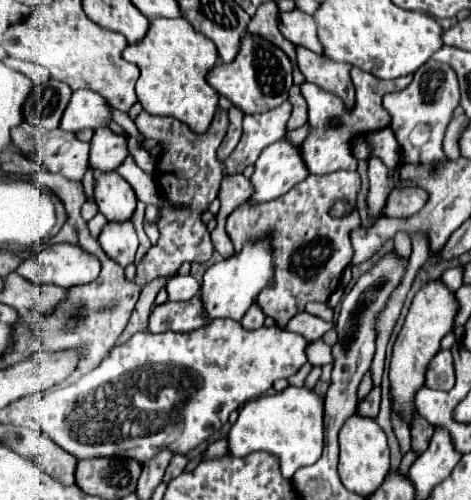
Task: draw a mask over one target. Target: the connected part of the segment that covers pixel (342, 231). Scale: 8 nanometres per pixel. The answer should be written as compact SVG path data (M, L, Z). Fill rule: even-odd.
M333 172L333 174L309 174L303 182L295 184L287 194L269 200L267 204L241 204L235 212L231 212L231 216L227 218L227 232L235 244L235 252L239 252L239 248L251 240L251 238L259 238L263 236L267 230L275 230L273 232L273 248L275 248L275 280L273 286L267 286L261 296L259 296L259 306L263 308L265 316L275 318L275 322L279 326L285 326L295 314L305 310L307 302L327 302L327 298L335 292L335 288L339 286L339 278L345 270L345 266L351 264L353 260L353 244L351 244L351 232L357 230L361 226L361 218L359 218L359 210L357 210L357 192L361 188L361 178L357 172ZM337 200L345 200L349 202L351 210L345 216L331 216L331 210L335 206Z

